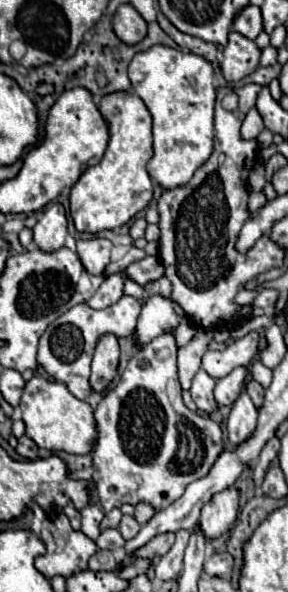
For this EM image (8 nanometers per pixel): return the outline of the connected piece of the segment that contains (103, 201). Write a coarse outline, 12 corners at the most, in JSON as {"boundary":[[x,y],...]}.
{"boundary":[[103,97],[107,151],[73,185],[79,233],[123,227],[153,199],[151,115]]}

